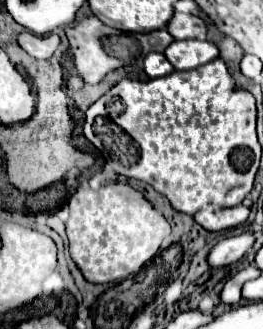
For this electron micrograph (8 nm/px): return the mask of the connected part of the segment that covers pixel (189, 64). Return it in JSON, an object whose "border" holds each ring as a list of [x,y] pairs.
{"border":[[[173,41],[165,51],[165,57],[175,69],[195,69],[213,61],[217,55],[219,49],[211,41]]]}

